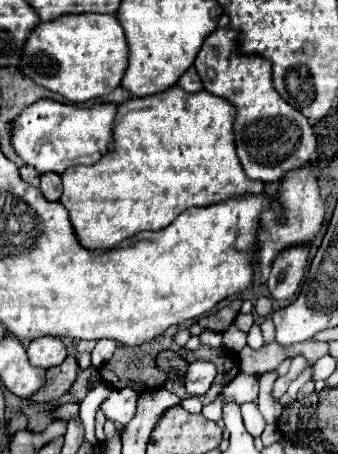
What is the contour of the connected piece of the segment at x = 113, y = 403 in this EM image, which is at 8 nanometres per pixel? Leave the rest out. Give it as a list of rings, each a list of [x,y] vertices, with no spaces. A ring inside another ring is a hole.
[[[132,388],[112,390],[108,400],[102,404],[102,410],[106,418],[110,418],[112,422],[126,426],[136,412],[136,400],[138,400],[138,392]]]

